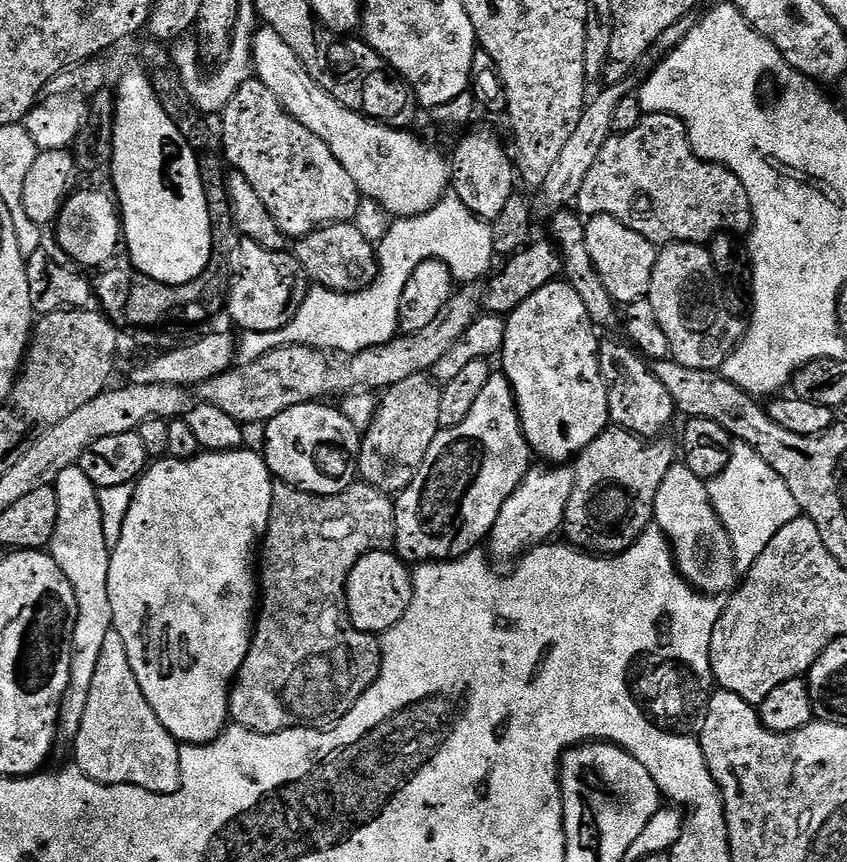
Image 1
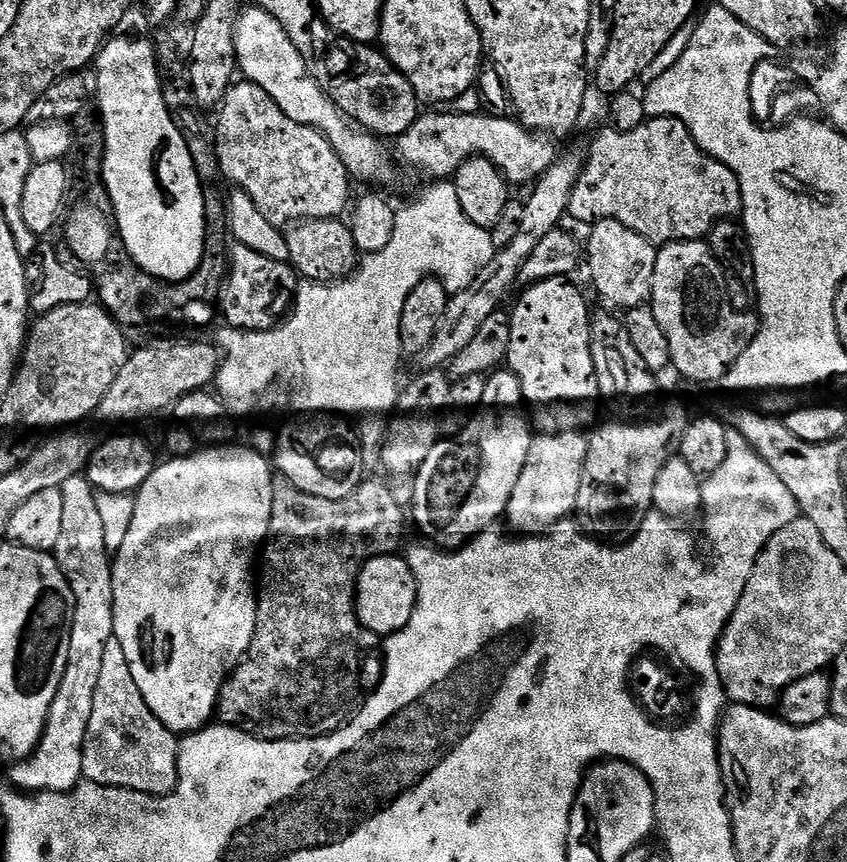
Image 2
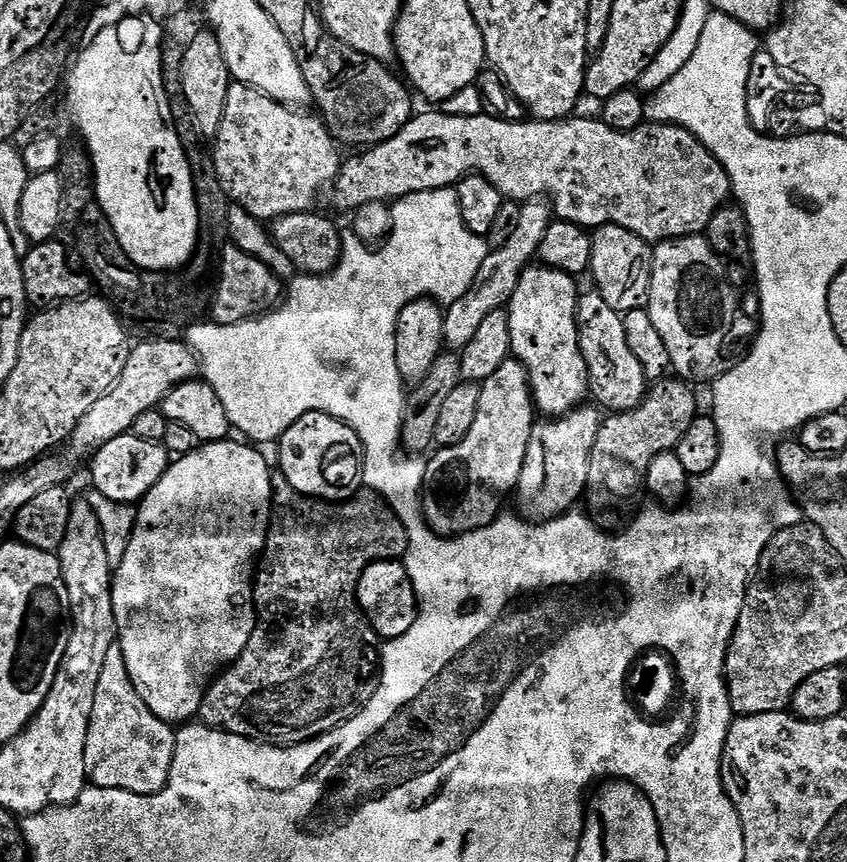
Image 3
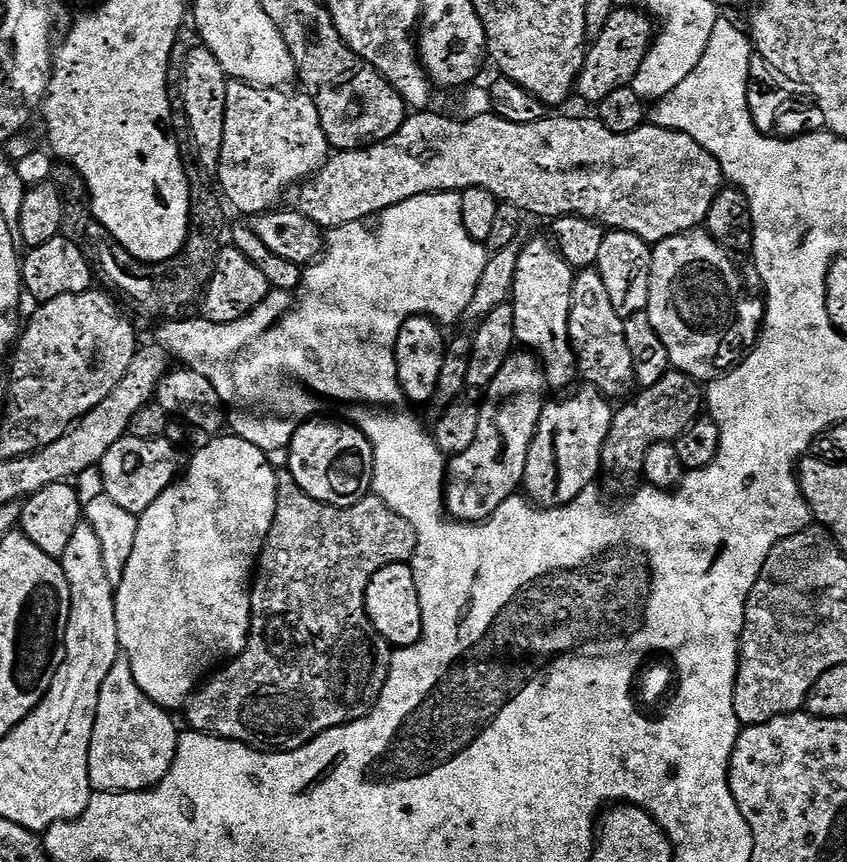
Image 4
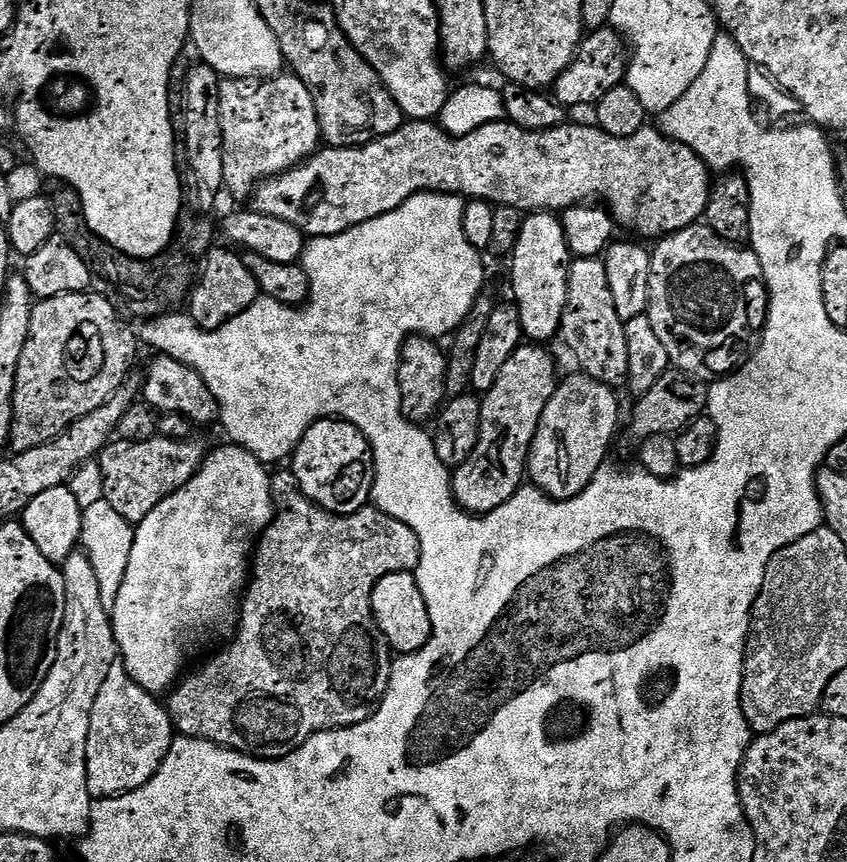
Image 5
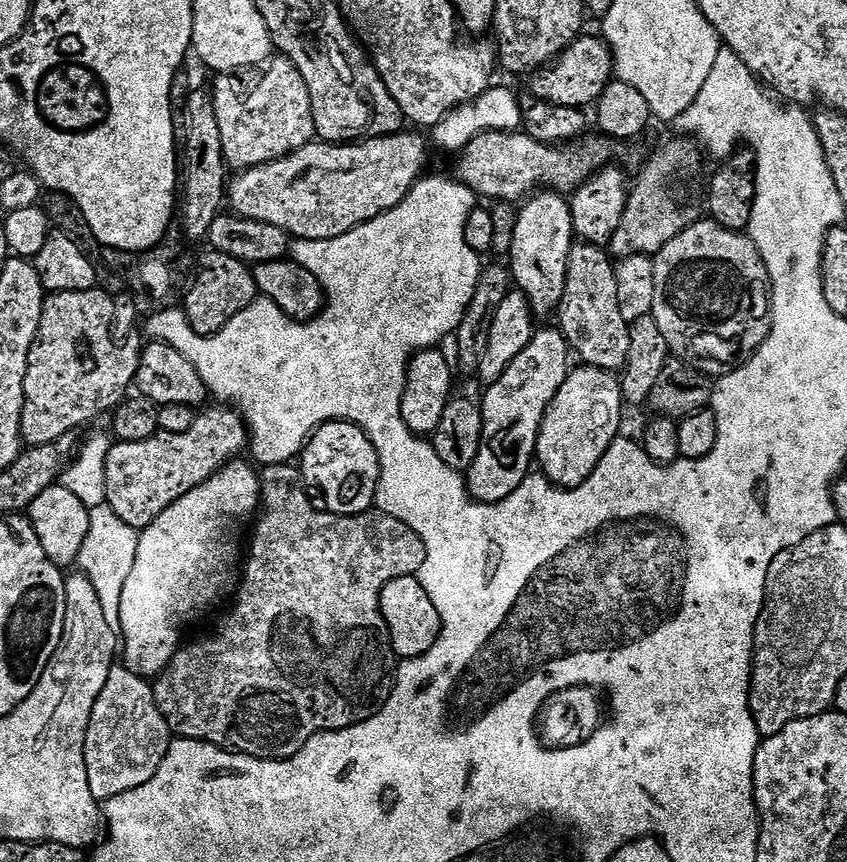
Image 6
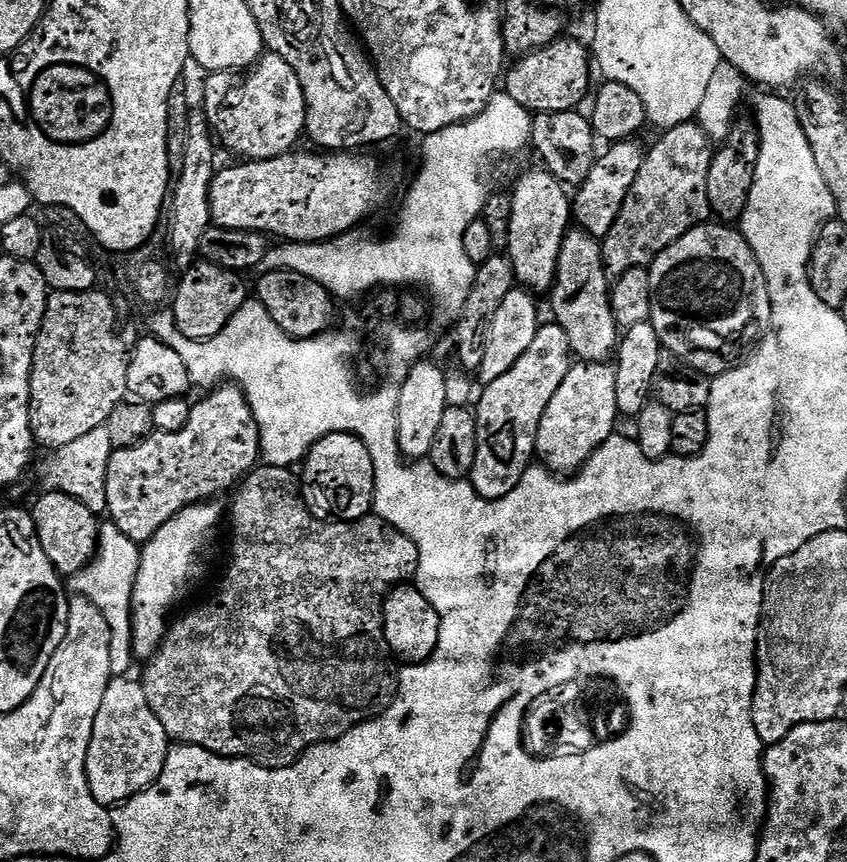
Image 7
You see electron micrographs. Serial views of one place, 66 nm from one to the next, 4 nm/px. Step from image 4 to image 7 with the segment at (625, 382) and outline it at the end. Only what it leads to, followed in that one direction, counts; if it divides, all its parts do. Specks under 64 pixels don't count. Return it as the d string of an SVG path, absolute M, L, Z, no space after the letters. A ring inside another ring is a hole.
M583 230L569 231L562 242L558 266L556 283L550 293L552 312L556 315L553 316L555 323L560 324L570 338L573 357L589 364L611 361L620 347L622 329L614 318L610 273L604 266L601 241Z

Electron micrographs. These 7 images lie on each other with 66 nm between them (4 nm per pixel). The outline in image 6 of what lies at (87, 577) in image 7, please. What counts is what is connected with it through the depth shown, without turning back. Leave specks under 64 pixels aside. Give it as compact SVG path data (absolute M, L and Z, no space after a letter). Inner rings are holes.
M107 502L91 509L88 517L90 530L86 530L86 542L82 542L78 568L90 578L90 582L94 582L94 590L98 590L98 598L102 598L102 610L106 610L109 620L116 622L120 619L122 586L126 586L126 574L130 574L138 554L140 532L126 526Z

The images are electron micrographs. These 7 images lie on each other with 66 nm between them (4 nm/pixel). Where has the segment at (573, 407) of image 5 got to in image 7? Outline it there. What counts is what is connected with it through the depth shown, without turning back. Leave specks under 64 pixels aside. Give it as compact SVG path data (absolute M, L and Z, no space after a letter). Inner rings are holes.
M573 363L572 369L562 378L562 386L550 398L550 406L546 406L546 414L542 414L542 422L538 426L536 439L536 456L539 463L553 474L575 474L587 464L593 454L608 441L617 431L616 420L620 416L618 410L618 394L614 387L616 370L611 363L589 364Z

